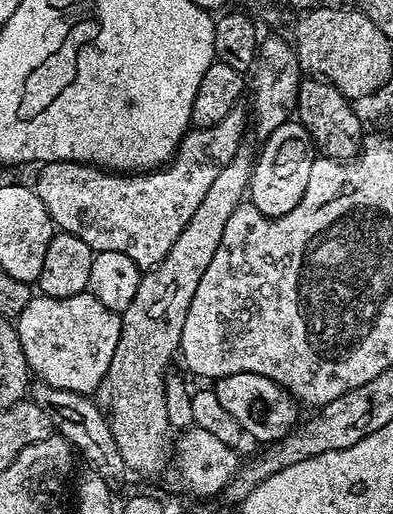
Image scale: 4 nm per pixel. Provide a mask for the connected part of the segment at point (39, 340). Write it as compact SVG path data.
M87 291L71 297L31 296L28 307L24 307L24 311L16 319L16 328L26 352L26 364L41 384L90 395L97 385L101 386L105 382L112 355L116 351L116 343L120 339L122 323L119 314L104 307L100 299Z

